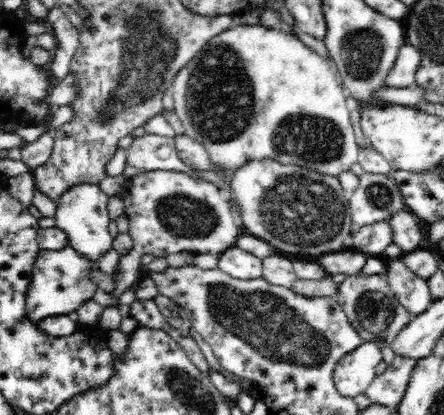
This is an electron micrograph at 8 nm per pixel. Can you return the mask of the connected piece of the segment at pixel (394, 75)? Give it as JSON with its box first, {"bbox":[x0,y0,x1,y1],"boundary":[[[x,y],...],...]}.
{"bbox":[387,40,422,89],"boundary":[[[405,40],[387,80],[389,88],[404,89],[416,85],[416,75],[421,69],[422,58],[414,44]]]}

